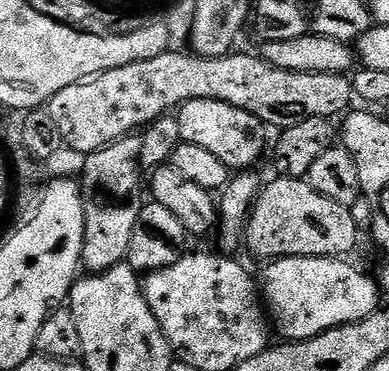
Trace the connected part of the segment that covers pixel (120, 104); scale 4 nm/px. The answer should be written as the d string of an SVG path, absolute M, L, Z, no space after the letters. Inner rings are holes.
M187 50L175 51L162 52L157 54L157 58L145 58L145 62L129 62L129 66L117 66L113 70L105 70L100 76L91 77L90 80L65 86L65 90L57 90L57 94L53 94L53 98L47 101L45 110L57 125L64 145L80 154L96 152L109 146L114 140L138 133L158 116L168 115L172 110L178 109L179 105L194 100L216 100L229 106L237 106L253 114L264 126L272 129L275 127L275 130L288 128L305 118L335 118L335 115L338 117L352 107L353 84L346 75L277 70L262 55L246 56L240 50L225 56L212 57L196 56Z

